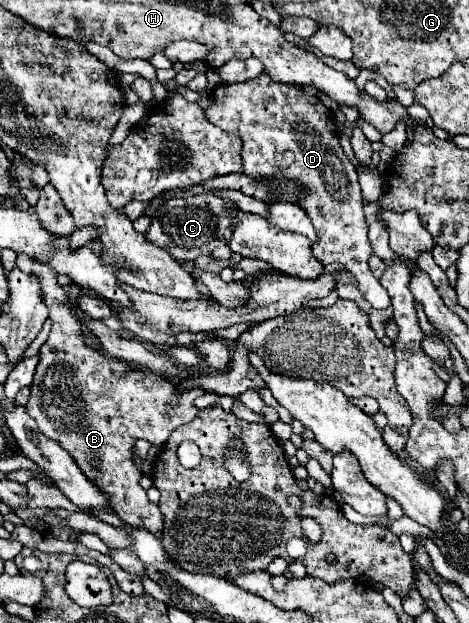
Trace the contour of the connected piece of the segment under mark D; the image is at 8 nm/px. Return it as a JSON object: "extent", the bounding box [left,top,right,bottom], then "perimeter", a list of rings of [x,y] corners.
{"extent":[206,72,390,308],"perimeter":[[[262,72],[246,82],[220,84],[220,88],[212,92],[210,102],[212,106],[206,110],[208,120],[214,126],[238,130],[242,134],[244,174],[258,178],[282,172],[304,186],[306,196],[300,200],[300,206],[308,212],[320,234],[320,242],[312,244],[312,250],[322,264],[344,264],[358,278],[358,288],[372,308],[390,308],[388,292],[384,292],[382,284],[368,268],[372,246],[368,244],[368,224],[360,204],[362,192],[358,174],[338,142],[332,112],[322,100],[304,92],[300,86],[276,84],[266,72]]]}

